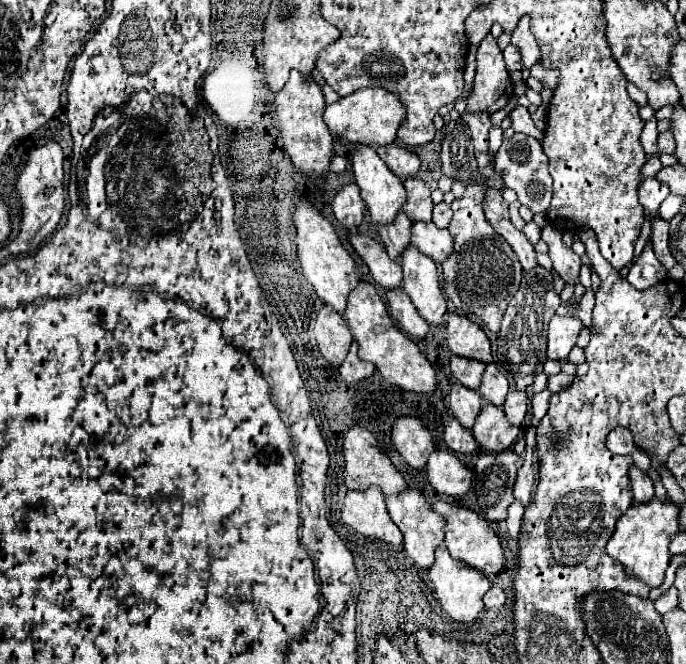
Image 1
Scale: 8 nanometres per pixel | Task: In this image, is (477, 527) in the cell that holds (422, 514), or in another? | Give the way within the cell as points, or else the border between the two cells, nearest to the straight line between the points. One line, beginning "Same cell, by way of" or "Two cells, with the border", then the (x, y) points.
Two cells, with the border (431, 502), (432, 509), (437, 514), (440, 514), (446, 520), (445, 539), (443, 544)

